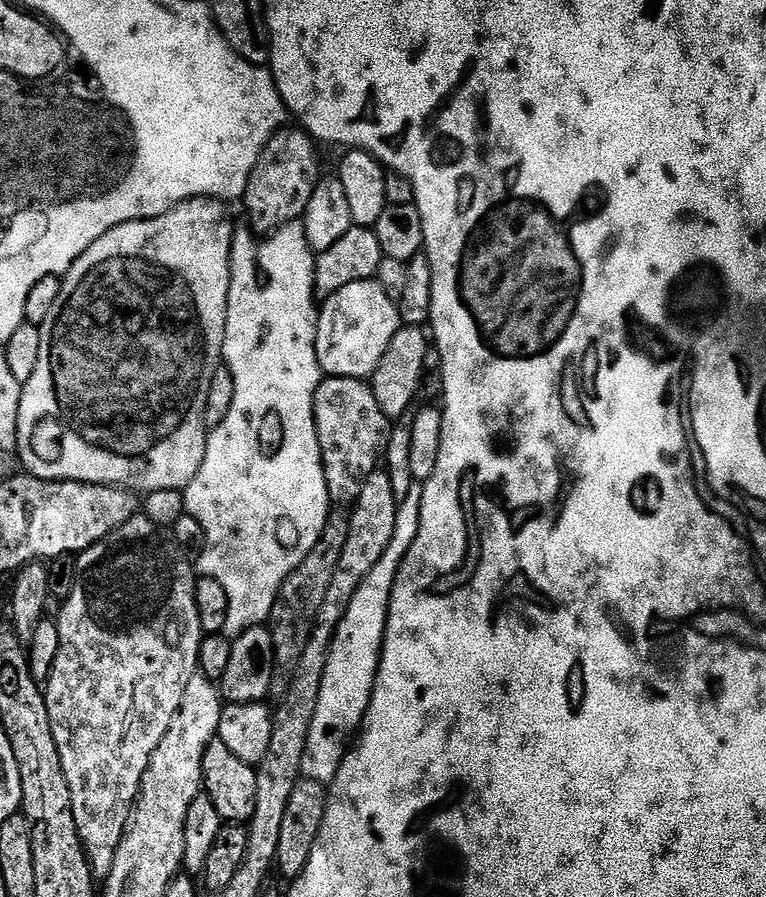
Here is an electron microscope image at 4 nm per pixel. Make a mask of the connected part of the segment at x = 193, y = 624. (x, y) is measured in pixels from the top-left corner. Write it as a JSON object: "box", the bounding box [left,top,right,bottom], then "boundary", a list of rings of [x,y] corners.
{"box":[44,514,202,878],"boundary":[[[142,514],[130,518],[130,522],[118,526],[118,530],[111,532],[106,539],[98,541],[76,556],[74,590],[70,598],[63,601],[61,608],[64,609],[60,612],[60,620],[55,621],[58,630],[58,654],[52,663],[51,672],[46,677],[44,701],[46,710],[50,714],[50,726],[54,730],[54,742],[62,758],[62,770],[66,774],[66,782],[70,782],[70,802],[74,810],[74,822],[78,826],[80,840],[84,843],[84,853],[88,856],[88,863],[91,864],[93,873],[100,878],[107,878],[114,866],[114,856],[118,854],[118,846],[130,827],[134,805],[141,795],[150,758],[154,750],[158,750],[158,742],[166,738],[166,730],[170,730],[170,722],[174,722],[182,706],[182,694],[186,694],[186,682],[190,682],[190,678],[198,672],[202,633],[196,605],[197,579],[197,573],[189,557],[180,551],[175,539],[165,535],[154,522],[150,522]]]}

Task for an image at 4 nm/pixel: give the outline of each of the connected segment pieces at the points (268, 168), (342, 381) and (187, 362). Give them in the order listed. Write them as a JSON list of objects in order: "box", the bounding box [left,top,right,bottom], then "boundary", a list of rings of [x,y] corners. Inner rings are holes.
[{"box":[242,126,320,234],"boundary":[[[285,126],[275,132],[262,150],[250,182],[242,197],[242,205],[248,211],[251,227],[257,233],[268,234],[286,224],[299,221],[310,206],[310,198],[320,184],[320,156],[316,153],[317,141],[299,126]]]},{"box":[314,376,393,505],"boundary":[[[328,376],[321,379],[318,390],[314,394],[314,418],[318,430],[320,453],[324,459],[324,477],[328,487],[328,498],[333,505],[355,505],[358,494],[362,494],[362,486],[371,472],[377,471],[376,460],[383,461],[388,451],[388,439],[392,437],[393,421],[382,414],[382,406],[378,406],[378,398],[374,398],[371,387],[363,379],[355,380],[349,376]]]},{"box":[17,198,234,494],"boundary":[[[201,198],[199,200],[187,200],[178,205],[177,208],[171,208],[166,214],[155,216],[149,220],[135,220],[134,222],[126,222],[122,226],[114,226],[114,230],[110,230],[100,238],[84,254],[78,257],[72,264],[72,268],[64,275],[60,282],[60,293],[58,299],[55,300],[54,306],[50,310],[50,314],[46,314],[46,322],[38,325],[40,333],[42,334],[42,347],[38,349],[38,366],[34,370],[34,374],[30,374],[30,378],[23,385],[23,392],[21,394],[21,409],[18,410],[18,434],[17,434],[17,449],[19,463],[25,464],[27,471],[31,475],[36,476],[39,480],[77,480],[83,484],[110,484],[127,488],[137,494],[147,494],[154,490],[174,490],[185,489],[188,483],[194,478],[194,474],[198,474],[198,470],[202,466],[202,458],[206,458],[206,446],[208,445],[208,432],[204,427],[204,411],[206,410],[206,398],[210,394],[210,382],[214,378],[216,369],[221,367],[222,357],[224,355],[224,335],[226,334],[226,318],[228,317],[228,295],[230,294],[230,282],[232,281],[232,234],[234,231],[234,224],[228,221],[228,216],[224,213],[225,205],[221,201],[211,198]],[[62,362],[58,366],[70,366],[64,368],[70,370],[70,376],[76,376],[76,436],[72,436],[66,428],[58,426],[56,420],[48,420],[42,418],[42,406],[40,404],[48,404],[48,364],[56,364]]]}]

